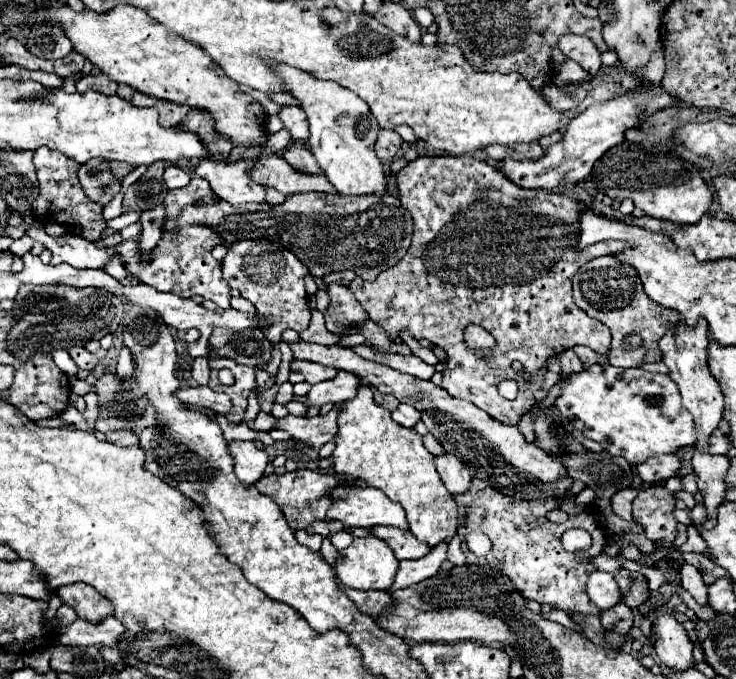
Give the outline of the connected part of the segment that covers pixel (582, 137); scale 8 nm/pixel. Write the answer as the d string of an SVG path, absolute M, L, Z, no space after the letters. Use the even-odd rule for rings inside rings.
M644 85L634 93L624 93L610 101L592 103L584 113L568 121L562 141L548 147L548 153L540 161L514 161L506 159L502 165L504 175L520 187L526 189L552 189L552 187L572 187L582 181L594 167L594 163L614 145L624 141L624 133L632 127L638 127L640 121L650 115L670 109L678 103L662 85Z

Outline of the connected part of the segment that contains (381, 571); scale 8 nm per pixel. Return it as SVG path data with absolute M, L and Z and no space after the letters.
M366 537L366 539L354 539L350 547L340 551L340 559L336 563L336 575L342 585L368 591L368 589L380 589L388 591L394 583L394 575L398 571L398 559L394 557L392 549L378 537Z

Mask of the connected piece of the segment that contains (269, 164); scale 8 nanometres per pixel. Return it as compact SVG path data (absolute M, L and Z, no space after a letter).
M278 155L260 159L252 173L252 179L256 179L264 187L274 187L284 195L300 191L334 193L334 185L324 175L308 177L308 173L296 173L296 169L290 169L290 165Z

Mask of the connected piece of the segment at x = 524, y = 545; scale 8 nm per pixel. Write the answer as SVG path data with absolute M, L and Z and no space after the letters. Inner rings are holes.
M478 479L472 481L472 487L466 495L454 495L454 499L458 503L458 535L462 539L462 551L468 563L494 567L500 573L506 573L526 599L546 603L552 609L562 609L566 613L572 613L572 617L600 615L600 609L596 609L596 605L592 605L592 601L586 597L586 579L588 573L594 571L594 565L586 563L580 553L568 553L560 545L562 533L566 529L578 527L586 529L592 535L594 547L604 547L606 531L594 523L596 517L590 507L572 503L572 497L562 497L562 501L560 497L552 497L554 501L512 499ZM562 507L570 507L570 519L564 525L550 523L546 519L546 513L550 509ZM472 531L482 531L490 537L492 549L488 555L478 557L468 549L466 535Z

